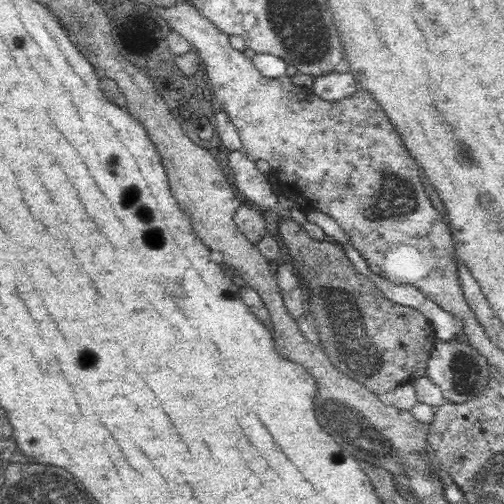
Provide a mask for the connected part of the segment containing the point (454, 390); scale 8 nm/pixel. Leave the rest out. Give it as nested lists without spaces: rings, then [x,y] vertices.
[[[454,339],[448,342],[436,340],[427,360],[427,377],[440,388],[446,401],[466,403],[488,385],[491,365],[482,353],[471,344]]]

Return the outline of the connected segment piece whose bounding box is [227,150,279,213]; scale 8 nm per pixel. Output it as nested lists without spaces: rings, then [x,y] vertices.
[[[241,150],[230,151],[227,164],[232,168],[233,186],[243,194],[246,204],[262,213],[272,210],[278,204],[279,191],[256,169],[256,161]]]

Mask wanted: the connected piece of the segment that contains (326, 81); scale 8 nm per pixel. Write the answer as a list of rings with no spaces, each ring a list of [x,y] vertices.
[[[335,71],[316,77],[311,88],[316,97],[328,102],[340,102],[352,96],[358,89],[358,83],[348,71]]]

